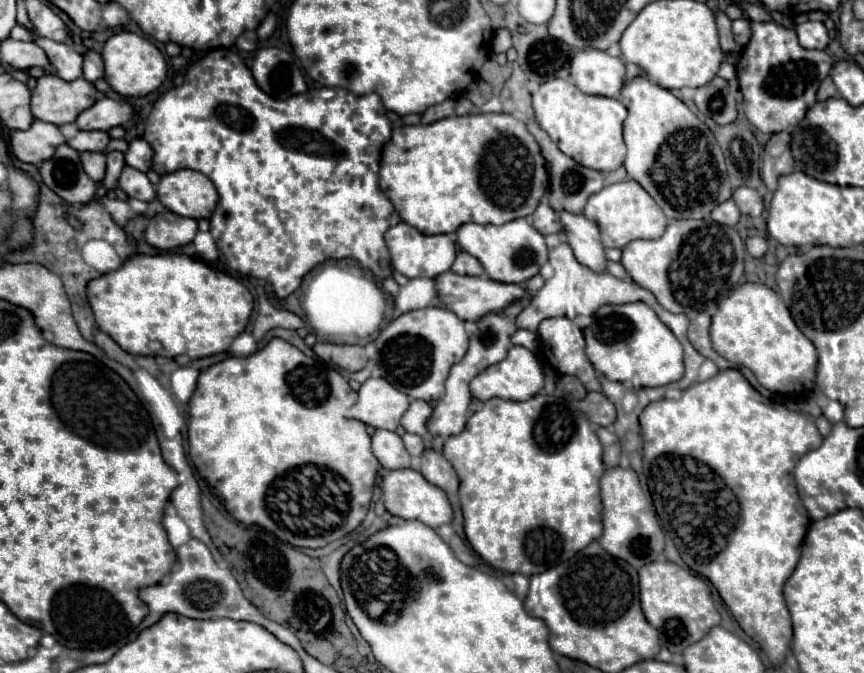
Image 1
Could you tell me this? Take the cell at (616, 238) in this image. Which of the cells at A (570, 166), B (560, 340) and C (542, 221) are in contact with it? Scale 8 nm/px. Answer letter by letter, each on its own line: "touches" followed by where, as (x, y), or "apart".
A: touches (590, 196)
B: apart
C: apart

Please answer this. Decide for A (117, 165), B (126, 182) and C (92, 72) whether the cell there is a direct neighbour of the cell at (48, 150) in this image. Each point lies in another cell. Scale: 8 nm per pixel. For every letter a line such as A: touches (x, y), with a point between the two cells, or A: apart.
A: apart
B: apart
C: apart

